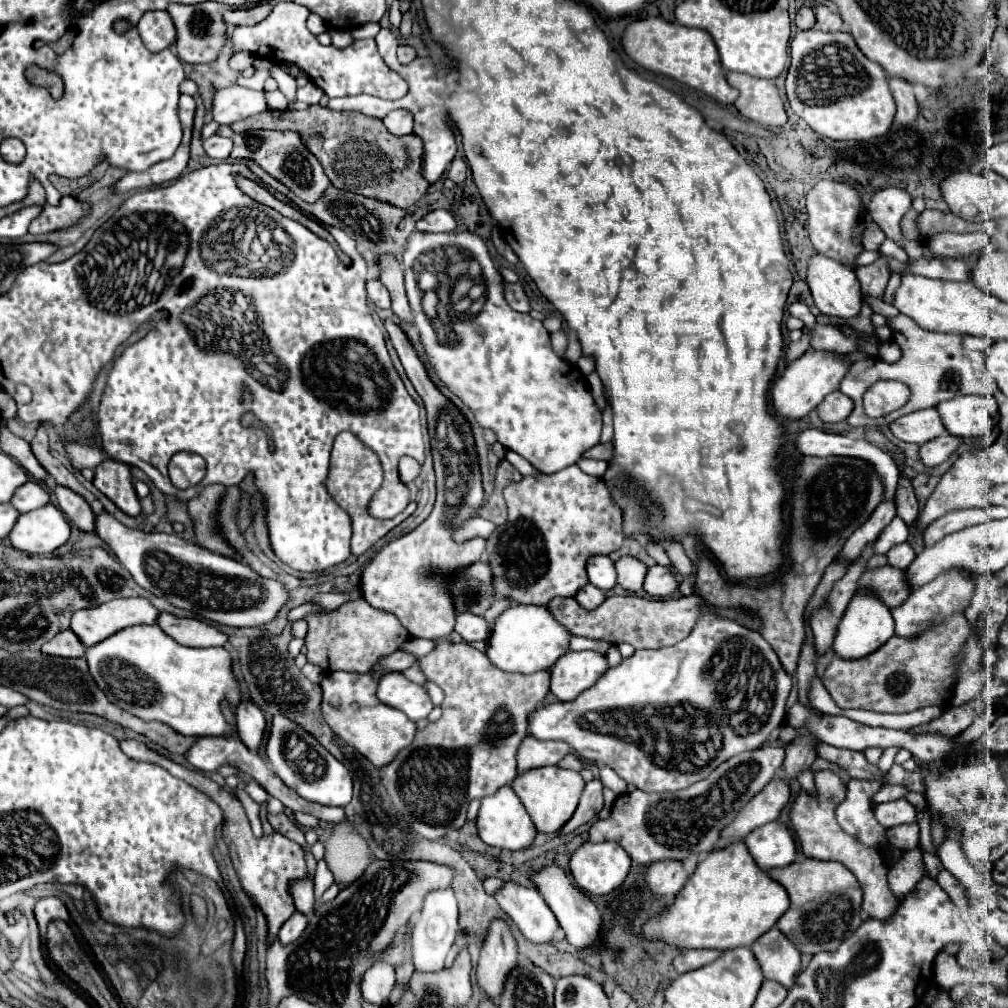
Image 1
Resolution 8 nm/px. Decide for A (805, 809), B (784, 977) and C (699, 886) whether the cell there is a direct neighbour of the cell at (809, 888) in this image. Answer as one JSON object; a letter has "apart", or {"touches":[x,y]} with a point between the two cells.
{"A":{"touches":[849,870]},"B":{"touches":[790,940]},"C":{"touches":[786,893]}}

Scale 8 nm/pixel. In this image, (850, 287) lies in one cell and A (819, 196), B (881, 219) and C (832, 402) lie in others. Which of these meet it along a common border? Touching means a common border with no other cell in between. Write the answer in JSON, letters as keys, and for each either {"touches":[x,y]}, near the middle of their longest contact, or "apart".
{"A":{"touches":[834,259]},"B":"apart","C":"apart"}

